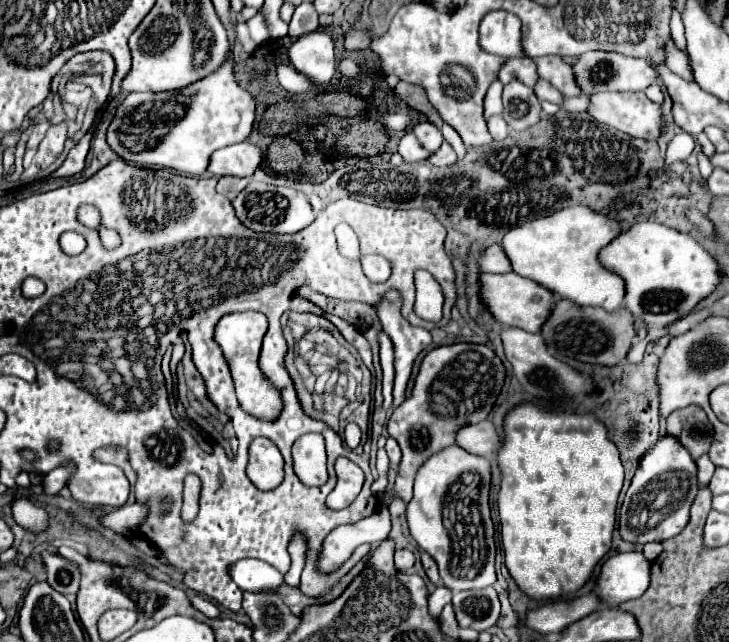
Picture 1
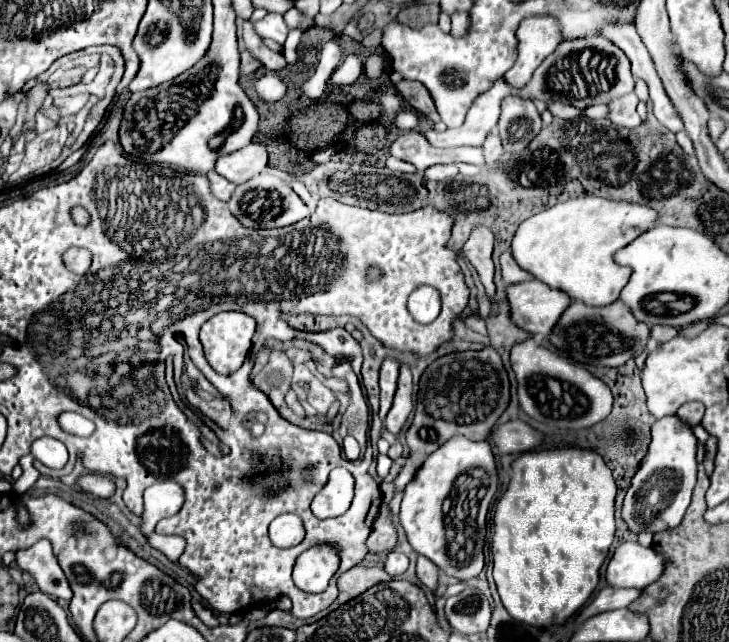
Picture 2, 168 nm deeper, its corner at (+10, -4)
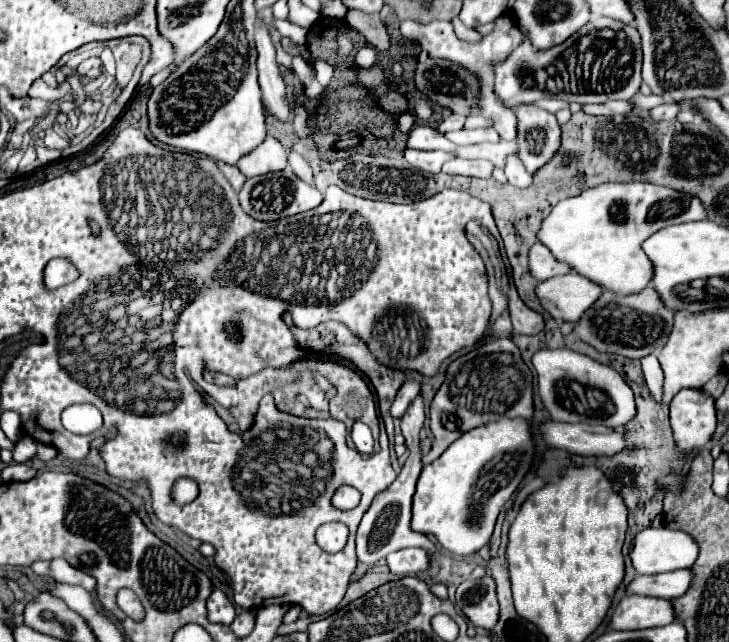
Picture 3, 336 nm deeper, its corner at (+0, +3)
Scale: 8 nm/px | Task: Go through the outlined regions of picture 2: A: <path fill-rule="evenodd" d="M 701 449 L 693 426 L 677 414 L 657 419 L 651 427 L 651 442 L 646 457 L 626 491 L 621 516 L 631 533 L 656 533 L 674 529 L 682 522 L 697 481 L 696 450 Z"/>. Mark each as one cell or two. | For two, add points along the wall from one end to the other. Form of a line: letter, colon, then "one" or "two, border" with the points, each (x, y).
A: one

